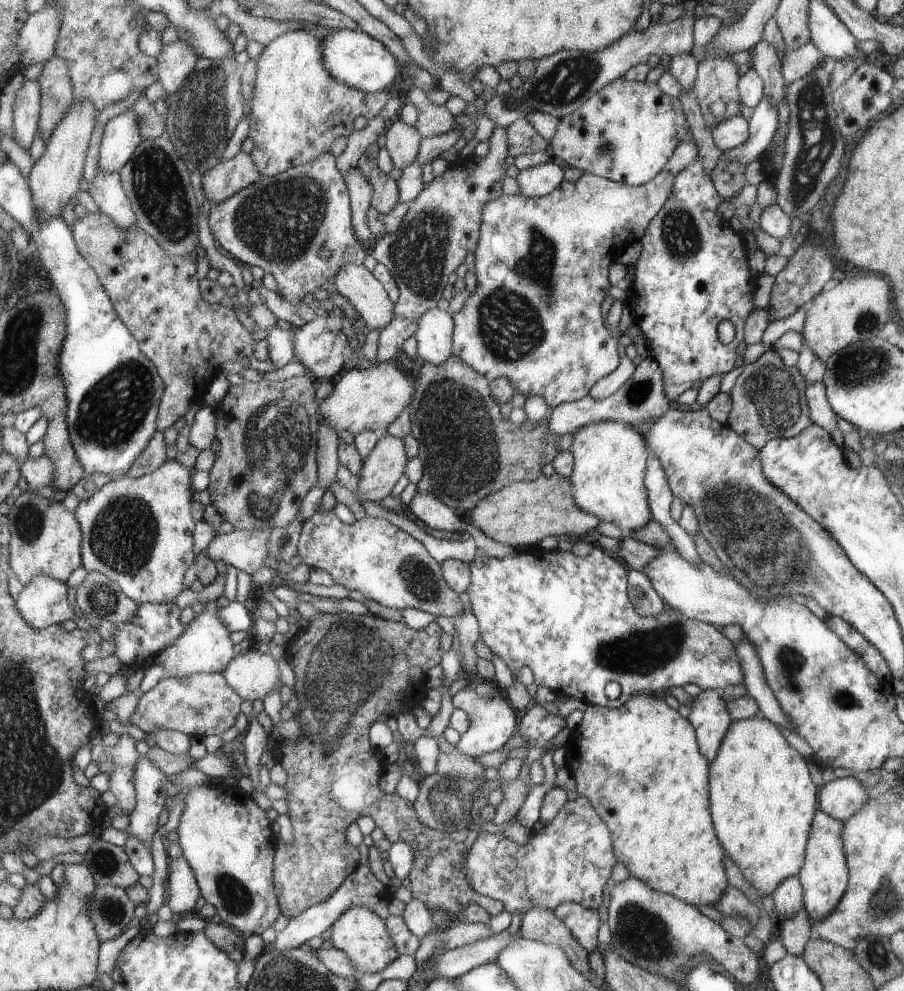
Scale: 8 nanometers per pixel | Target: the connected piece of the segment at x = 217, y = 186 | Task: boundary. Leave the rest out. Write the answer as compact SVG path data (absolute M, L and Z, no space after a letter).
M238 153L225 162L218 163L201 176L202 190L212 205L228 200L234 194L253 185L260 177L249 153Z

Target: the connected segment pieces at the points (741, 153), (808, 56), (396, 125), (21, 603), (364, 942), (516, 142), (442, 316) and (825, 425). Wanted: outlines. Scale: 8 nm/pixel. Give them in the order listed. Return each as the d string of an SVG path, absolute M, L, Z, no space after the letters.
M765 97L754 107L754 112L749 124L749 137L736 148L725 152L725 156L731 161L747 165L754 160L760 160L761 155L769 147L772 137L775 135L778 124L778 107L774 107L771 101Z
M811 41L802 45L800 49L787 50L786 56L781 62L781 71L785 81L791 84L798 79L806 78L824 59L825 56L811 44Z
M395 117L385 135L385 147L393 162L393 168L403 170L412 164L418 154L422 140L419 130L416 127L406 125Z
M46 575L34 577L33 581L23 588L15 604L22 618L25 618L25 621L35 629L42 630L50 625L61 625L64 620L76 619L78 629L94 631L99 634L98 629L92 627L85 618L76 618L72 605L68 602L68 588L54 577Z
M350 906L330 928L332 929L330 940L333 946L342 950L350 958L350 962L356 966L359 975L378 974L399 956L396 943L389 934L385 920L368 908Z
M518 116L511 125L505 128L505 131L510 156L517 157L518 155L544 151L548 148L547 140L524 116Z
M435 307L422 314L416 336L417 357L422 363L444 364L453 355L454 323L452 314Z
M823 381L806 385L805 397L810 409L811 422L832 435L838 428L838 417L828 402Z

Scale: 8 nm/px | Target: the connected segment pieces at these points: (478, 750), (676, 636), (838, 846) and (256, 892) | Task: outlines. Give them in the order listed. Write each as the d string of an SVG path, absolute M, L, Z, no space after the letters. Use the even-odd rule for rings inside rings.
M472 689L462 690L451 699L455 709L463 710L469 716L468 730L461 734L460 741L455 746L461 753L476 757L494 752L498 748L503 748L510 736L516 732L516 710L510 706L508 698L500 690L495 690L495 694L490 697L481 697Z
M595 546L592 552L586 557L577 557L572 552L556 552L556 554L544 554L540 558L540 564L544 564L544 570L540 566L540 572L536 574L536 554L516 554L503 558L492 557L481 548L477 548L476 556L470 562L470 572L472 572L472 582L470 588L466 590L470 596L469 609L473 611L476 620L478 620L480 636L484 644L490 648L493 654L496 654L511 671L518 671L522 666L528 666L534 674L536 686L545 686L562 698L578 698L587 705L598 705L609 709L615 709L625 704L633 694L642 694L642 692L664 692L667 688L673 686L683 686L684 684L697 684L703 691L706 689L715 689L722 691L729 684L735 685L743 683L744 671L741 669L741 661L735 653L733 643L722 635L722 631L710 625L686 618L683 614L677 613L668 605L664 606L664 611L657 617L640 616L634 606L628 600L628 570L622 564L622 561L615 556L606 554L599 546ZM608 682L618 682L621 688L621 695L614 701L606 696L606 684Z
M818 810L806 848L805 866L798 878L803 888L803 907L814 922L824 921L837 908L849 882L848 859L844 849L845 823Z
M204 784L204 786L194 786L194 788L188 788L184 794L180 796L184 800L185 806L182 811L178 826L175 828L178 832L178 844L182 848L183 857L186 862L190 863L193 870L196 872L197 884L200 887L201 895L206 902L210 902L214 908L216 908L216 914L222 922L226 922L232 926L232 928L238 930L244 936L248 937L252 934L261 935L264 930L270 928L280 916L279 902L276 898L276 890L274 890L274 848L272 848L272 822L266 818L266 812L254 804L254 800L248 796L248 793L242 794L240 788L237 785L226 788L226 784Z

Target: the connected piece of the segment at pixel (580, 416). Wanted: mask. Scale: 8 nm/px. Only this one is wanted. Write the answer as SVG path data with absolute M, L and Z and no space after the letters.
M645 358L612 396L601 401L592 400L586 396L551 408L548 413L548 430L562 436L567 432L575 433L579 428L600 421L620 421L632 425L635 429L647 427L661 417L661 414L669 407L669 400L663 390L662 369L655 360Z

